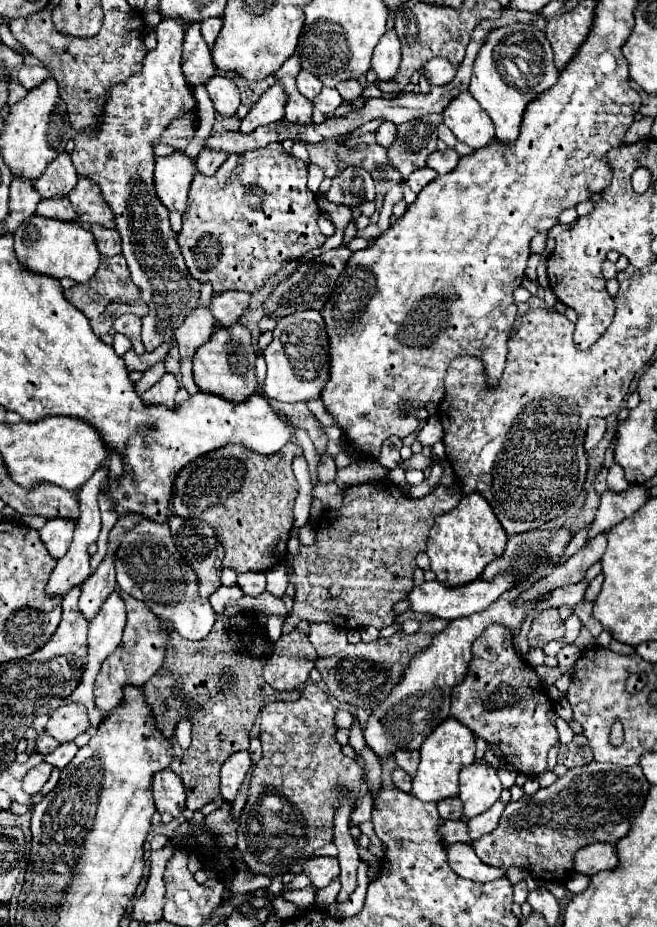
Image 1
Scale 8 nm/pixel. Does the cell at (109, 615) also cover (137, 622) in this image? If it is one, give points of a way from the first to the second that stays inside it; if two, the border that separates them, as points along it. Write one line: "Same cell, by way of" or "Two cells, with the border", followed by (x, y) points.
Two cells, with the border (94, 694), (96, 676), (104, 660), (120, 646), (126, 625), (125, 602), (116, 591)

